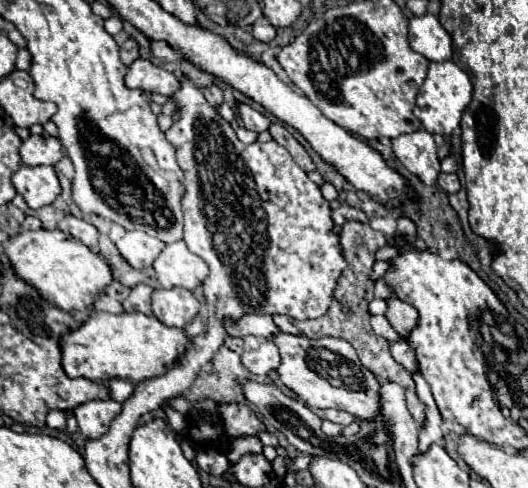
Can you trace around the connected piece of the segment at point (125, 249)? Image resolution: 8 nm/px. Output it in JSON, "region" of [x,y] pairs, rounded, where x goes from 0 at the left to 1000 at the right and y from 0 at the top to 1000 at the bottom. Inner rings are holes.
{"region":[[[241,473],[237,486],[222,494],[225,518],[252,551],[286,547],[309,506],[313,506],[309,494],[301,494],[297,486],[286,486],[278,477],[267,477],[267,473]]]}

